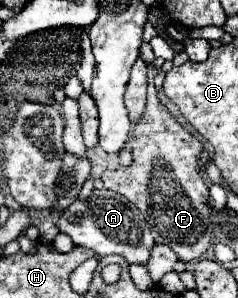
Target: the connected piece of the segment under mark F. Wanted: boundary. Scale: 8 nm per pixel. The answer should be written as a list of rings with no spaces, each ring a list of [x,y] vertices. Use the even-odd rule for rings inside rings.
[[[147,68],[147,78],[149,78],[149,92],[147,92],[147,108],[141,116],[141,120],[133,126],[131,130],[131,138],[129,138],[129,146],[133,152],[133,164],[129,168],[117,168],[117,170],[107,170],[103,172],[103,184],[107,190],[117,192],[121,196],[125,196],[129,202],[133,202],[145,216],[153,240],[155,244],[163,244],[169,246],[177,258],[181,262],[191,262],[197,260],[211,244],[211,228],[209,228],[209,216],[211,216],[211,208],[207,204],[209,200],[209,188],[205,186],[201,174],[199,174],[199,160],[201,160],[201,152],[203,152],[203,144],[191,134],[187,132],[171,114],[169,110],[161,104],[161,100],[157,98],[157,90],[153,86],[153,78],[155,78],[157,70],[155,68]]]

